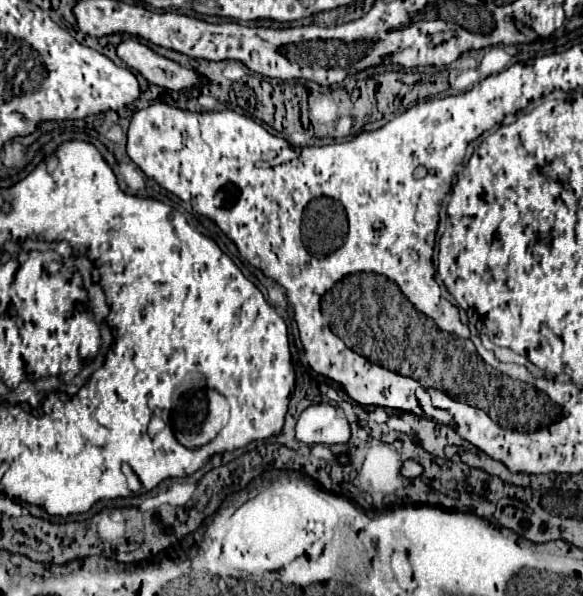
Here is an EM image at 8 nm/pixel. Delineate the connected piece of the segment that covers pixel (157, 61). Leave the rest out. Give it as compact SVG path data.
M135 39L121 41L117 45L117 55L129 69L139 71L149 83L165 89L179 91L203 83L203 79L199 79L199 75L193 69L185 69L179 63L157 55L147 45Z

